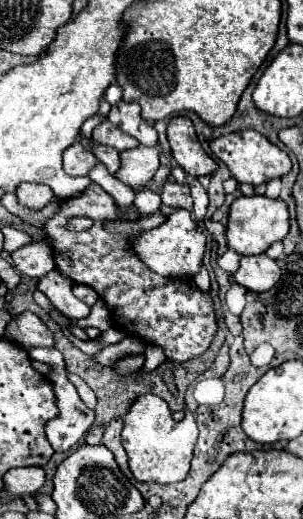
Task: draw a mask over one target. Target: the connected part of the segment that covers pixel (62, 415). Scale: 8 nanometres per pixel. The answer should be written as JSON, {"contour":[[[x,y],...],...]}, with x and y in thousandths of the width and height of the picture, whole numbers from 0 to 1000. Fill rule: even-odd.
{"contour":[[[122,669],[122,672],[96,672],[96,688],[102,692],[122,692],[122,696],[142,696],[162,703],[162,734],[168,734],[168,750],[175,750],[175,761],[182,761],[182,776],[188,776],[188,803],[162,807],[149,815],[149,838],[162,846],[162,854],[175,857],[182,869],[228,869],[241,857],[261,854],[261,846],[281,838],[281,830],[300,823],[300,815],[314,811],[314,792],[294,788],[254,761],[241,738],[221,730],[221,707],[215,707],[215,696],[208,696],[208,684],[182,672],[182,669]]]}

